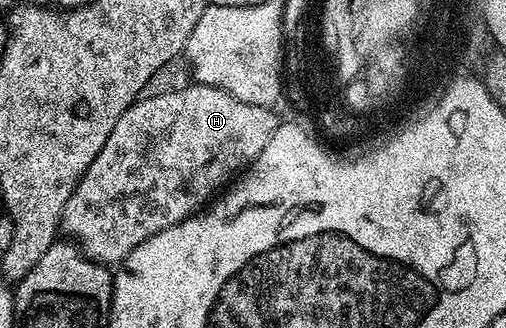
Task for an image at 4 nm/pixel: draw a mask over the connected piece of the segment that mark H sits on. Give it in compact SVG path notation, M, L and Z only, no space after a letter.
M192 85L185 86L182 90L169 90L166 94L153 94L150 98L145 98L146 96L138 97L133 106L127 108L127 112L123 112L123 116L119 116L119 120L115 120L115 126L111 128L111 134L107 136L107 142L99 148L95 160L91 160L87 172L78 180L77 186L73 190L73 195L69 197L61 213L59 230L66 239L72 240L77 249L85 257L90 258L91 261L102 264L110 264L109 262L124 263L126 256L135 248L139 248L139 244L143 244L143 240L147 240L167 228L177 226L185 218L190 218L191 215L198 213L234 175L244 171L246 167L257 159L259 152L263 152L267 140L271 140L271 136L277 131L279 119L272 114L274 111L270 107L247 104L243 100L239 100L214 86Z

